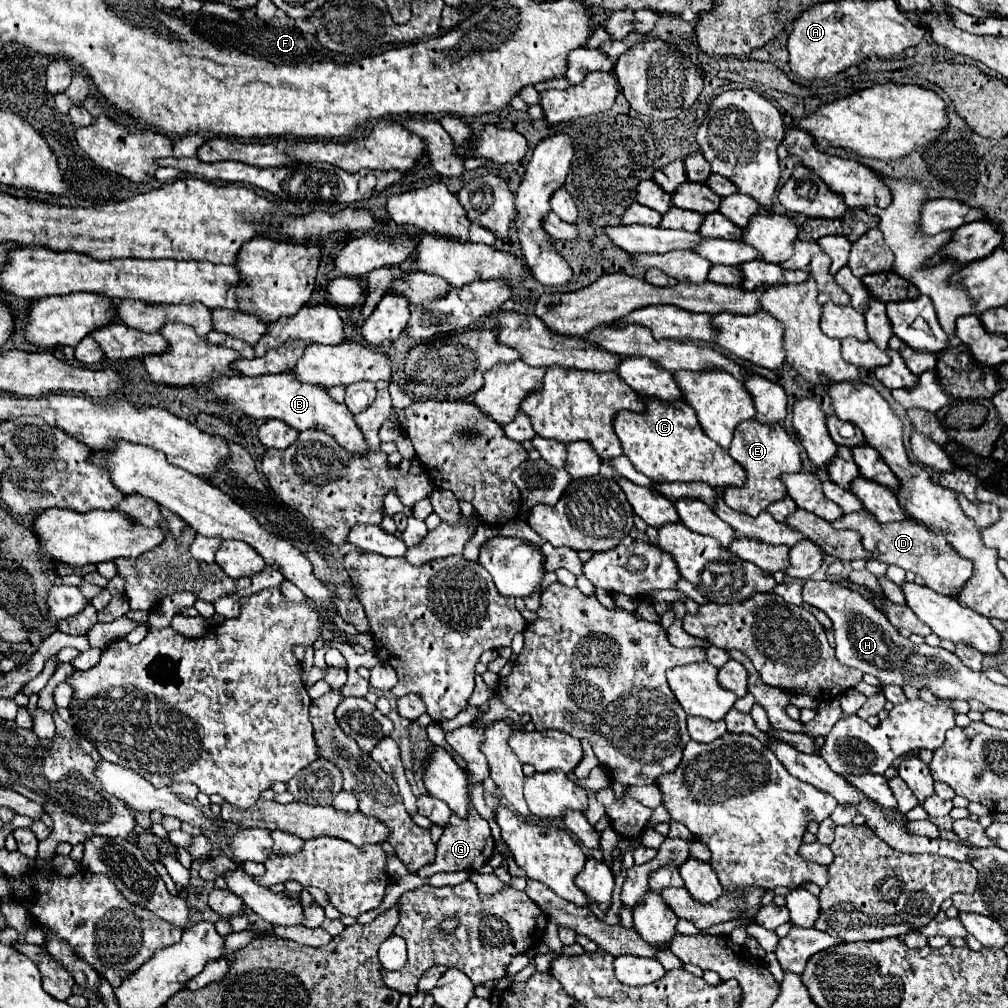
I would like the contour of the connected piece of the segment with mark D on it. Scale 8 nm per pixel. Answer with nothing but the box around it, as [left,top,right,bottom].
[832,510,972,596]

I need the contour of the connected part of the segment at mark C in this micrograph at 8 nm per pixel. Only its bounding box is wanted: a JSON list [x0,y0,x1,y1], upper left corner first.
[614,398,746,488]

